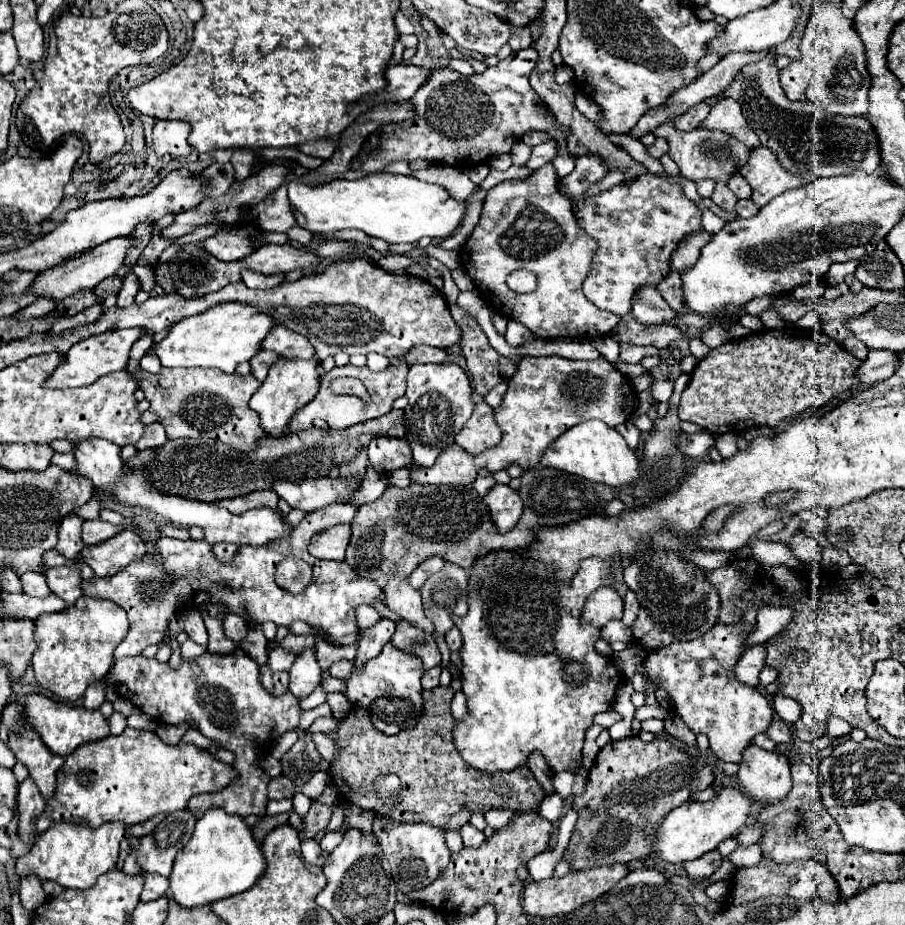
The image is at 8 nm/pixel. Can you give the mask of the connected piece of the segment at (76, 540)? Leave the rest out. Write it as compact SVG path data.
M76 514L68 516L62 520L60 530L58 530L58 544L56 544L56 552L60 552L64 558L68 560L76 560L78 554L84 548L84 542L80 538L82 534L82 518L78 518Z

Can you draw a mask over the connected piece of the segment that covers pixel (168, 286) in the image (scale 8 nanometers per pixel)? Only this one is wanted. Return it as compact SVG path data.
M162 264L156 270L156 282L164 288L164 292L174 292L174 284L170 282L170 274L168 274L168 266Z

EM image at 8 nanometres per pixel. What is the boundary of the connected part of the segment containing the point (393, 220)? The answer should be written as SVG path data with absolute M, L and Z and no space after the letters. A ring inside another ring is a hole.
M392 172L368 174L368 176L362 176L356 180L344 180L344 178L332 180L330 184L316 186L316 188L302 184L302 182L288 182L288 198L292 204L292 212L298 220L298 226L310 230L312 234L342 230L342 228L358 228L358 230L366 232L368 236L386 240L388 244L390 242L418 242L422 236L444 240L458 230L458 226L462 224L462 220L468 212L468 202L456 200L454 196L450 196L450 192L444 186L428 184L414 176L392 174Z

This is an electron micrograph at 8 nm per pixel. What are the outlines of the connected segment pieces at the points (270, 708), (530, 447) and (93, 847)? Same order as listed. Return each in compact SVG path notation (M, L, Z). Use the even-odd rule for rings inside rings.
M240 648L234 654L204 652L196 658L182 658L178 668L172 668L168 662L158 662L154 656L146 658L144 654L134 658L116 658L108 676L112 678L114 690L144 714L164 724L188 722L204 736L222 744L222 748L236 754L232 766L240 772L240 778L218 794L200 794L190 798L188 810L196 818L212 808L222 808L228 814L238 816L266 816L266 784L270 776L264 774L256 762L270 752L270 746L282 732L298 726L300 706L294 694L286 692L282 696L270 696L262 688L258 664Z
M526 356L514 378L510 378L502 404L494 408L494 418L504 432L502 442L478 456L466 454L466 450L462 450L458 444L450 444L442 450L432 468L418 468L412 464L412 482L458 486L472 484L480 468L486 468L492 474L506 470L510 464L518 464L524 470L534 468L540 464L542 454L556 442L556 438L560 438L572 426L598 418L614 428L630 420L634 412L634 398L636 396L626 376L620 374L604 356L590 362L568 360L562 356Z
M58 822L58 826L52 826L44 834L40 834L30 848L30 852L16 860L16 874L26 876L34 872L40 880L54 880L64 888L74 890L86 890L94 886L96 878L116 866L120 842L124 838L126 828L122 822L110 822L102 824L98 828L82 826L76 822Z

